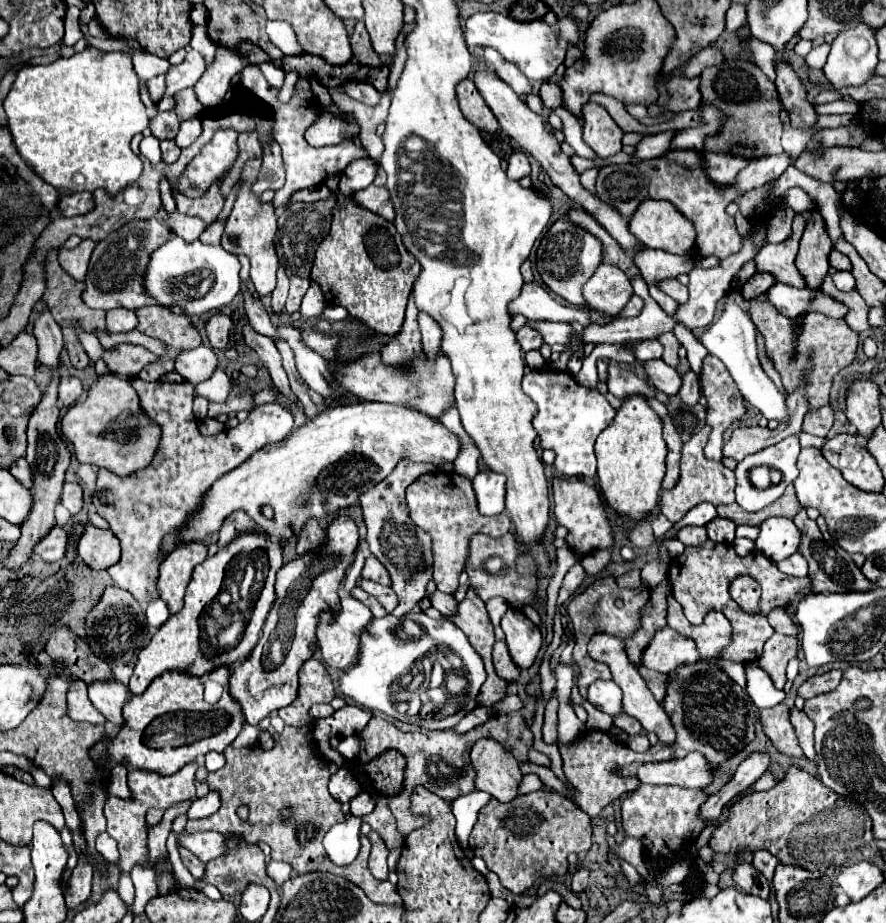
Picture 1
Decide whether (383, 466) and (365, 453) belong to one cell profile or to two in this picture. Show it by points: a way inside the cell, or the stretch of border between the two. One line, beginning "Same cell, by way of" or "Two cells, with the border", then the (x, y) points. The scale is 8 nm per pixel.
Same cell, by way of (383, 465)

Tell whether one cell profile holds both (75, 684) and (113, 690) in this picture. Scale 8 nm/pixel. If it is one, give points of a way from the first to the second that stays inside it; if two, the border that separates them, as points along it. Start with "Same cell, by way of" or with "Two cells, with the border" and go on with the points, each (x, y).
Two cells, with the border (87, 684), (87, 694), (92, 705), (95, 705), (96, 709), (107, 720)

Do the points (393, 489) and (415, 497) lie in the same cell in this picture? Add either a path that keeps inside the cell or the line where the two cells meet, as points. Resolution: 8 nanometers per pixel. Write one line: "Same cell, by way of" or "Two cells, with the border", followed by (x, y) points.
Two cells, with the border (432, 575), (433, 553), (431, 550), (431, 537), (428, 532), (416, 527), (411, 522), (405, 492), (418, 477), (438, 470)

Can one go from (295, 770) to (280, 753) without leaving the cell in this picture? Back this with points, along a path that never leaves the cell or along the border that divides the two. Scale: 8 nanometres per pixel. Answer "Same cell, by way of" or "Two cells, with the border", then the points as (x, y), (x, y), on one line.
Same cell, by way of (286, 763)

